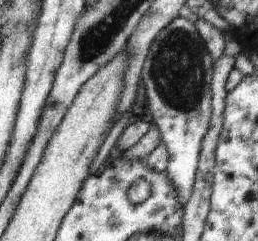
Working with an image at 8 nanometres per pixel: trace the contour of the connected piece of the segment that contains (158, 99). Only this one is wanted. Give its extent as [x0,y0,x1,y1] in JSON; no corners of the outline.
[141,16,213,209]

